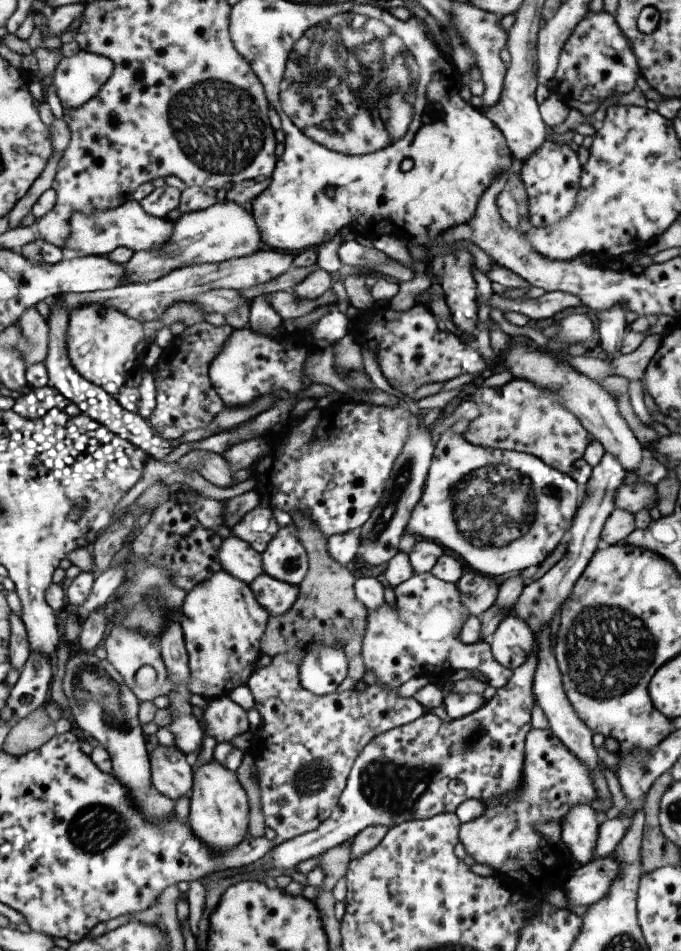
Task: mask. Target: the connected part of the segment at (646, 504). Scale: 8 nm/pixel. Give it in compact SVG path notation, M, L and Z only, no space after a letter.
M621 482L616 490L614 505L617 509L623 509L635 514L641 508L649 509L655 506L657 500L656 487L647 483L631 483L625 485Z

